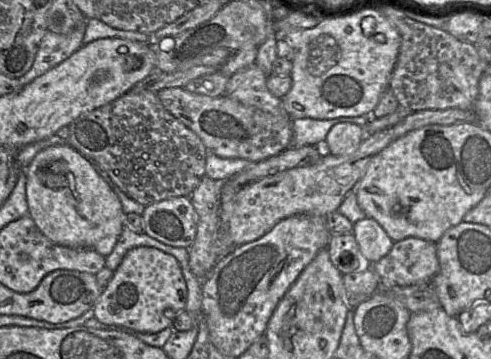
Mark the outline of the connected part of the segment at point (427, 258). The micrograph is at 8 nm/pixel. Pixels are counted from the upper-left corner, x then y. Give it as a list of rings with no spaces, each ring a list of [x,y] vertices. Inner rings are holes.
[[[412,237],[394,242],[389,253],[371,267],[381,289],[431,283],[440,268],[437,243]]]

